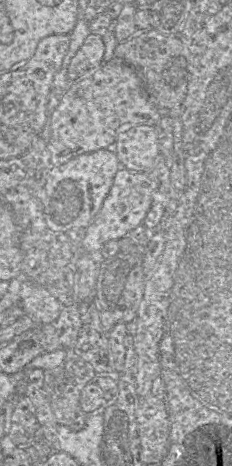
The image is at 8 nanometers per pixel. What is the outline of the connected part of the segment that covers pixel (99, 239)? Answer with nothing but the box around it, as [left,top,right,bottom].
[80,167,160,252]

